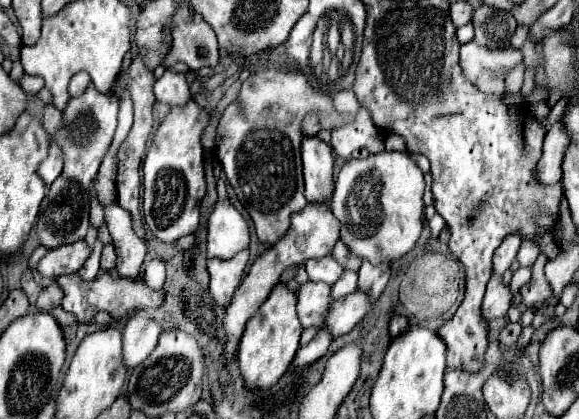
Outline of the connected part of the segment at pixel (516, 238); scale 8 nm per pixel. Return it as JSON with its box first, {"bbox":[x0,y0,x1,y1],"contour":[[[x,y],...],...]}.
{"bbox":[493,234,521,276],"contour":[[[509,234],[501,246],[495,250],[495,256],[493,256],[493,272],[497,276],[503,276],[503,272],[511,266],[511,262],[515,260],[515,254],[519,250],[519,244],[521,244],[521,236],[519,234]]]}

